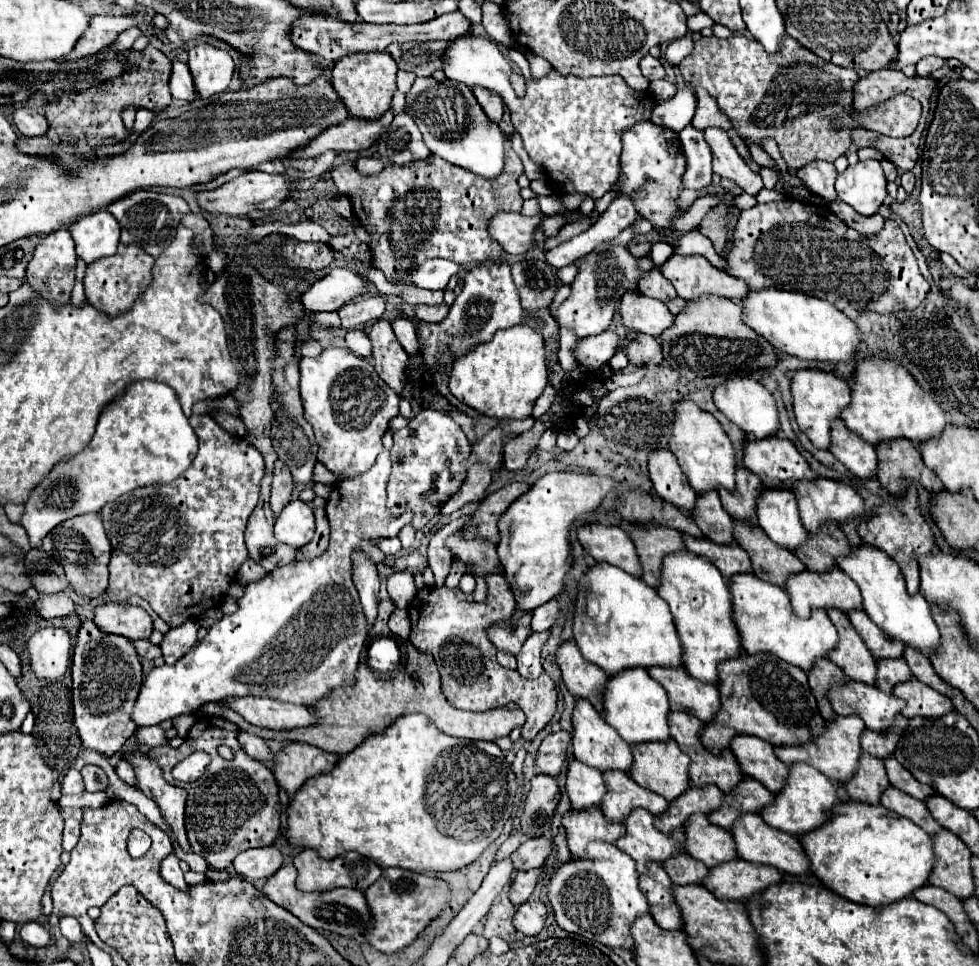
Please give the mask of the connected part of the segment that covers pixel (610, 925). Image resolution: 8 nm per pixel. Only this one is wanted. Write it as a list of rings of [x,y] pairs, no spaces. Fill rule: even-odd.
[[[592,842],[586,858],[576,858],[554,874],[548,898],[562,930],[582,934],[584,938],[596,940],[608,948],[634,950],[630,928],[638,916],[650,914],[650,904],[638,882],[640,876],[636,872],[636,864],[628,854],[618,850],[614,844]]]

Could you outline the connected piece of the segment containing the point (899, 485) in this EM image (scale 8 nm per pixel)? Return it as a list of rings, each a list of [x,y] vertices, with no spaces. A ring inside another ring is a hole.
[[[890,440],[876,446],[878,452],[878,480],[892,494],[900,496],[910,484],[922,484],[932,496],[938,496],[944,486],[930,468],[924,466],[916,444],[910,440]]]

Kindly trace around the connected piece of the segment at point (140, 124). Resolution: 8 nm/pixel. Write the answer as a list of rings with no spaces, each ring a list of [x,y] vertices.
[[[138,108],[138,112],[136,112],[136,124],[134,124],[134,132],[144,132],[148,126],[150,126],[150,122],[154,120],[154,112],[150,112],[150,110],[146,110],[146,108]]]

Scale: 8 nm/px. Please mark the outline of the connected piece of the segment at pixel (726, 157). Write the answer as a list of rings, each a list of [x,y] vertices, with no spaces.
[[[708,126],[704,130],[704,138],[712,150],[712,166],[718,176],[726,176],[734,180],[744,192],[758,194],[762,190],[760,174],[752,172],[742,156],[736,152],[730,136],[726,130],[718,126]]]

